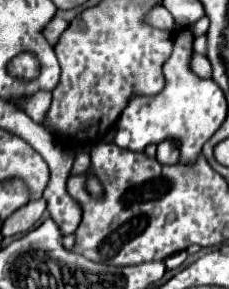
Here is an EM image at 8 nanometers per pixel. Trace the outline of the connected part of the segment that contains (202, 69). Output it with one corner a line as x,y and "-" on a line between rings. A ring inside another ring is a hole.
195,53
193,57
195,57
195,59
191,59
191,65
193,65
195,73
197,73
199,77
207,77
207,79
211,79
211,75
213,75
213,67
211,67
209,59
207,59
205,55
199,55
199,53

